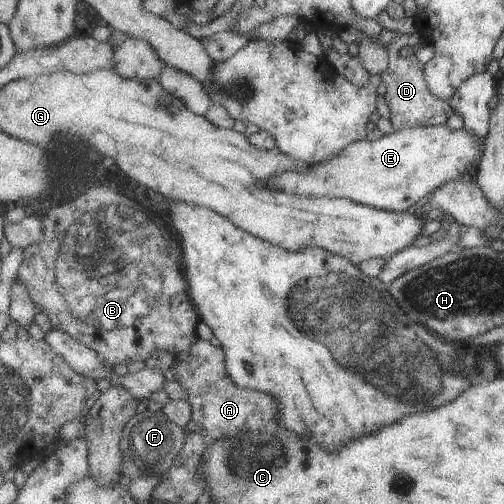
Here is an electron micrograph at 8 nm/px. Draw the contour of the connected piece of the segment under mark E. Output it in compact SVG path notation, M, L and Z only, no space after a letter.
M446 125L405 127L377 140L358 140L332 159L313 163L306 169L287 171L268 180L271 189L292 195L349 199L386 211L406 211L419 198L445 183L459 180L467 171L478 170L485 143L463 128L449 130Z

